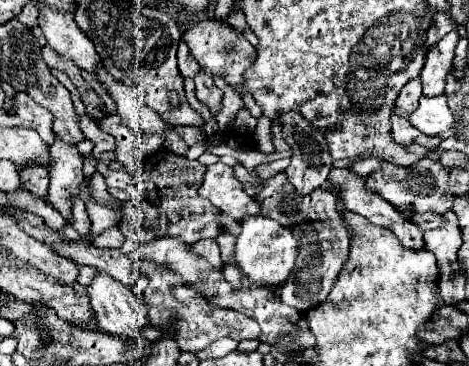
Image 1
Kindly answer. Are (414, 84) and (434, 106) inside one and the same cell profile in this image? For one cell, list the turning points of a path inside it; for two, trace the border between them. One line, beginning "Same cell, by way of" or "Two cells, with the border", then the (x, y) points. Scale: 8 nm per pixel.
Two cells, with the border (404, 116), (417, 109), (419, 99), (422, 96)

